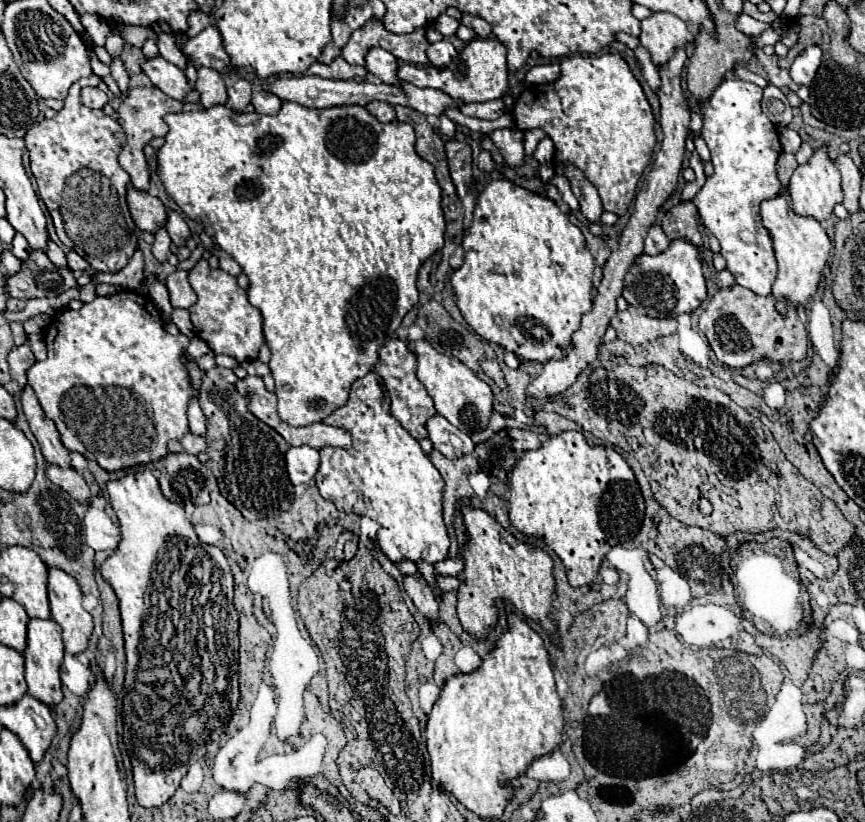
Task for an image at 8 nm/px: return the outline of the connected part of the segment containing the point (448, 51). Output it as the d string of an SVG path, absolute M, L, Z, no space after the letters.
M440 40L440 42L430 44L428 50L426 50L426 54L428 54L430 64L436 66L436 68L440 68L440 66L446 66L458 52L456 52L456 48L448 40Z

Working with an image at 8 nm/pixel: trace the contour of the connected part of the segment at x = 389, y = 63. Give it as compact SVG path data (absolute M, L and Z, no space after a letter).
M372 48L366 56L366 68L368 72L372 72L378 80L382 80L384 84L402 84L396 76L398 70L398 62L396 58L384 50L384 48Z

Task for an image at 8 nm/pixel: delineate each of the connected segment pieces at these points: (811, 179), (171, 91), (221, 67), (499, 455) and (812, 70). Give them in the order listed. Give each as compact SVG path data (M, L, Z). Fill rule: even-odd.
M820 148L812 154L810 162L804 166L798 166L794 170L794 174L790 176L788 182L790 188L790 198L792 198L792 208L794 212L798 212L798 216L810 216L818 222L826 222L832 212L834 206L842 202L842 188L840 188L840 172L838 168L832 164L832 160L826 154L826 148Z
M162 56L144 60L142 70L152 80L152 84L160 88L166 96L180 102L200 102L200 94L196 92L194 86L190 86L184 72L170 64L168 60L164 60Z
M208 26L198 36L190 38L184 44L184 52L192 56L194 66L210 66L218 72L224 72L230 64L230 56L224 50L222 34L216 26Z
M504 430L496 432L490 440L476 444L474 456L480 462L480 470L490 472L490 474L498 468L512 470L516 466L516 460L518 460L518 452L510 446L510 438Z
M808 46L802 50L802 54L794 60L792 68L790 68L790 76L796 84L802 86L810 86L810 82L816 76L816 70L822 62L822 50L820 46Z

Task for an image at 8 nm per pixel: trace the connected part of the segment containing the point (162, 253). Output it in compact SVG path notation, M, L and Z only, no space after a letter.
M160 228L160 230L156 232L156 242L152 244L152 254L154 254L154 258L156 258L160 264L164 264L164 262L168 260L170 244L172 244L172 240L170 240L168 232L166 232L164 228Z

